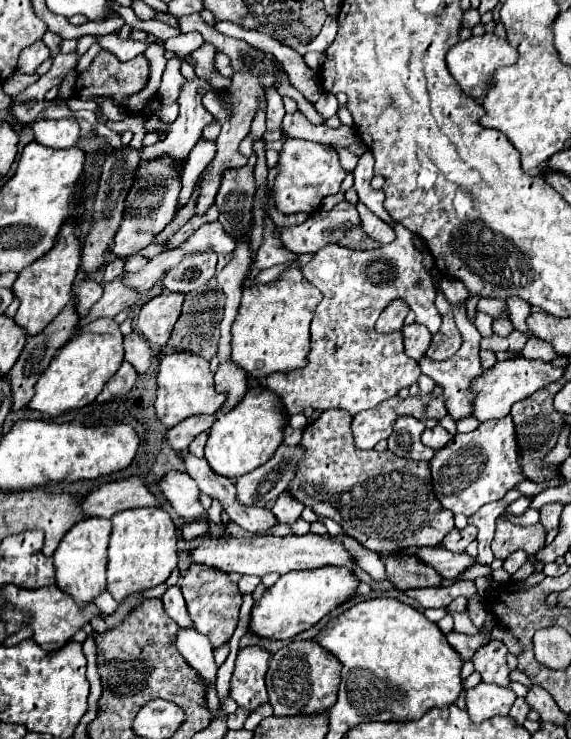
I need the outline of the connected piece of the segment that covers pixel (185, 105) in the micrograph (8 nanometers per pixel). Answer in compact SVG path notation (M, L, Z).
M199 77L185 79L185 85L181 87L181 93L177 99L177 103L181 105L179 117L169 125L169 135L163 141L143 149L141 159L155 159L167 153L175 159L185 161L191 147L199 141L205 125L215 121L213 115L207 113L201 103L201 97L211 89L215 87L211 87L207 81Z

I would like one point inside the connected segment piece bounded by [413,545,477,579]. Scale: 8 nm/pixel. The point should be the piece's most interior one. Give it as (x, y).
(449, 565)

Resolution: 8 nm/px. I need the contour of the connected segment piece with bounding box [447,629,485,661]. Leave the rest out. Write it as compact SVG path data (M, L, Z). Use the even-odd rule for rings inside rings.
M455 629L451 633L447 633L447 641L461 655L463 661L471 659L475 649L485 643L485 639L481 635L463 635L463 633L457 633Z

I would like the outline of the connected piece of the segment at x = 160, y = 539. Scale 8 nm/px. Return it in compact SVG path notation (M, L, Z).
M163 507L125 509L111 517L113 533L107 549L107 591L121 601L129 593L139 593L147 587L165 583L177 567L177 527Z

